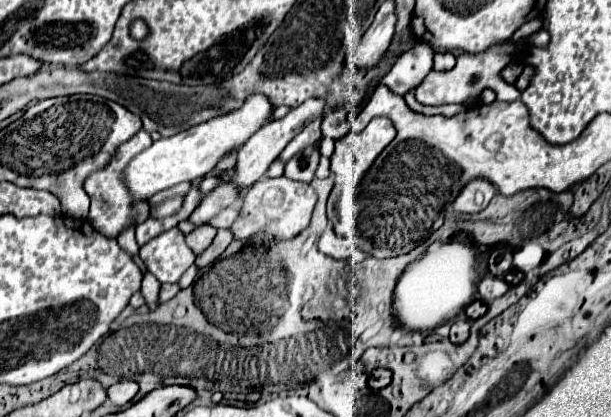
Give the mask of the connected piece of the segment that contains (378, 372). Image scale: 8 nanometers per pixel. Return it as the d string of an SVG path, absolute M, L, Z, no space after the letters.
M378 367L378 369L374 369L374 371L370 373L370 377L368 377L368 387L376 391L376 389L386 387L390 381L392 381L392 371L390 371L390 369L384 369L384 367Z

